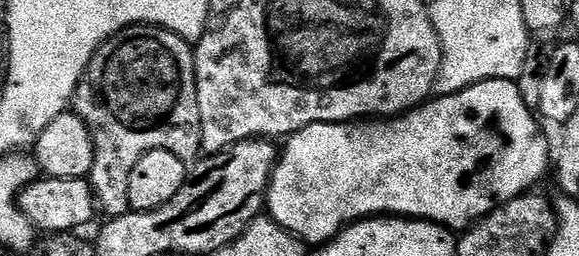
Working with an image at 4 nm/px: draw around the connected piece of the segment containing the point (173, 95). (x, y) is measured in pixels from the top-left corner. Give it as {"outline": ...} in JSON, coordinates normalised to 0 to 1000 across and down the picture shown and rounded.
{"outline":[[[223,102],[219,117],[207,121],[195,160],[176,168],[173,191],[166,199],[162,230],[149,273],[149,293],[142,301],[138,328],[131,344],[124,387],[124,430],[138,469],[145,469],[145,484],[159,531],[162,621],[159,625],[152,707],[155,738],[162,750],[168,816],[174,832],[178,820],[185,855],[206,852],[211,836],[226,832],[225,785],[221,781],[221,688],[228,688],[228,656],[235,656],[242,609],[249,609],[264,586],[282,586],[283,594],[297,594],[304,609],[316,617],[316,625],[330,625],[328,617],[339,613],[337,621],[340,621],[349,602],[349,566],[345,563],[345,406],[339,406],[335,180],[323,164],[321,152],[282,117],[276,102]]]}

